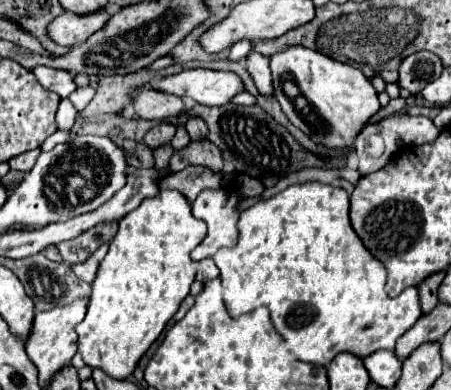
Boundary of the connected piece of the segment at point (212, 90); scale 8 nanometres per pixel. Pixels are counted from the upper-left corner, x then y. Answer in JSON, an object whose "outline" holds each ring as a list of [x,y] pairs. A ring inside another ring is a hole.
{"outline":[[[190,69],[168,75],[152,83],[152,87],[178,97],[190,97],[208,107],[230,103],[232,97],[244,93],[244,83],[236,73],[214,69]]]}

